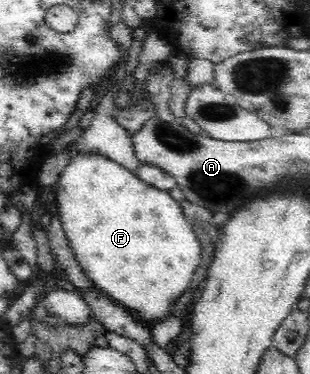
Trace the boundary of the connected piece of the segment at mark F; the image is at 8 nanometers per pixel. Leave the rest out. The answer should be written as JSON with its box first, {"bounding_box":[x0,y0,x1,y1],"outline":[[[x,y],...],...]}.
{"bounding_box":[54,154,203,327],"outline":[[[96,154],[72,157],[60,173],[54,191],[62,227],[88,280],[104,294],[120,301],[130,314],[146,326],[152,327],[167,319],[200,268],[203,251],[182,206],[171,193],[144,183],[136,173]]]}

